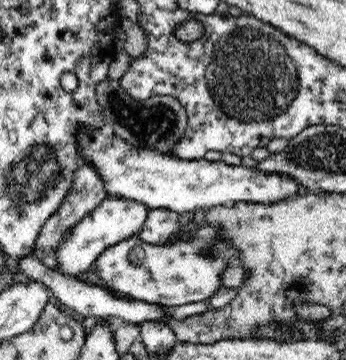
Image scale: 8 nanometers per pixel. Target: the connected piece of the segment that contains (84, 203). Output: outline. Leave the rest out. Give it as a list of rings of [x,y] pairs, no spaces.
[[[78,165],[72,189],[68,191],[56,213],[42,225],[32,251],[36,251],[37,254],[40,251],[42,255],[50,254],[52,249],[61,244],[68,229],[84,219],[107,197],[104,182],[97,177],[97,173],[89,165]]]

